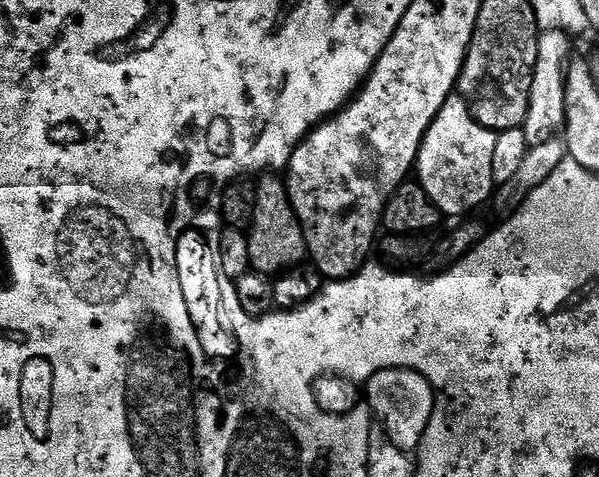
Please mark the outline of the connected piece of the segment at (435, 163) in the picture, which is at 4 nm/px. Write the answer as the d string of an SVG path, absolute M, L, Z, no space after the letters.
M453 94L436 112L414 165L415 178L429 178L429 197L435 197L443 208L464 208L464 204L476 204L484 197L484 192L492 192L492 131L481 126L469 108L469 101Z

